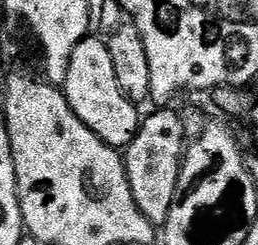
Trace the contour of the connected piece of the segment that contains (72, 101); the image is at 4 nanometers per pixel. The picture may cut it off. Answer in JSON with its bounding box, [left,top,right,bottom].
[65,36,141,148]

